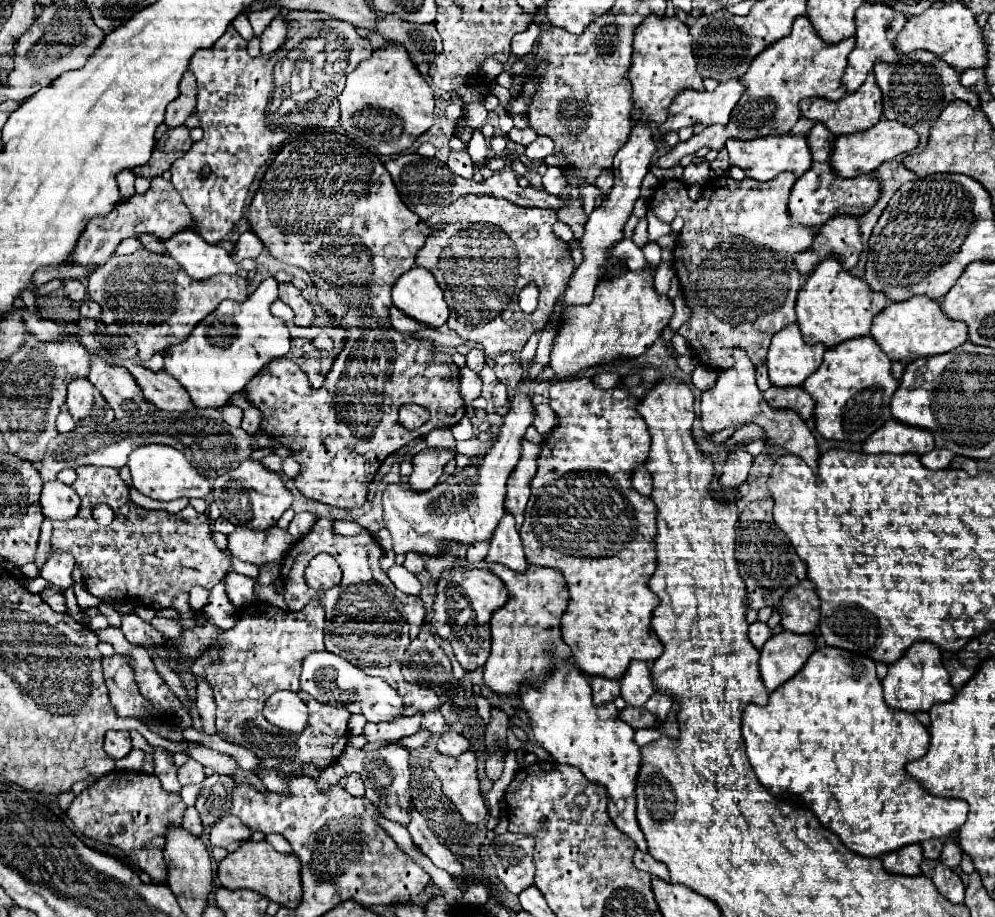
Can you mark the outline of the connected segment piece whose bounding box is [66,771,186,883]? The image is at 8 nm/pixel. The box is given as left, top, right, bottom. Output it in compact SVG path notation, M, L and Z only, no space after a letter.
M112 771L100 777L92 787L84 789L66 811L80 833L114 845L124 851L142 871L146 871L152 881L166 881L164 851L164 831L168 825L180 825L186 805L178 793L168 793L162 789L154 775Z

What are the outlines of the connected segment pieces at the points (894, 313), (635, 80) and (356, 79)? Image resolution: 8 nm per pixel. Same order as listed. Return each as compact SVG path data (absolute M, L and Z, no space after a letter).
M920 295L906 299L904 303L890 303L872 321L870 335L892 361L910 363L912 357L930 357L962 345L968 339L968 325L956 319L948 319L938 301Z
M648 15L634 33L634 55L632 69L628 71L632 83L632 117L642 121L664 123L668 119L668 107L674 97L684 89L702 91L702 75L696 69L696 59L692 51L692 35L688 27L674 15Z
M388 43L372 53L370 59L358 63L348 75L346 87L338 97L340 125L346 135L380 155L396 155L406 151L418 135L434 123L434 91L412 63L402 43Z

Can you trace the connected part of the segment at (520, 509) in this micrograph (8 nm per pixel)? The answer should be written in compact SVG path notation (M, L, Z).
M522 439L520 463L514 467L514 471L506 483L506 509L514 515L518 527L524 519L524 507L530 497L530 481L536 475L538 455L540 455L540 445L534 445L534 443Z

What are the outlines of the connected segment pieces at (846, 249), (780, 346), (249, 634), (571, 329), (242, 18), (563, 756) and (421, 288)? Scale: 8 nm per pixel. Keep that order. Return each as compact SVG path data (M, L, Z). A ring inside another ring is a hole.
M836 215L824 223L810 247L812 253L818 255L818 261L826 259L828 255L838 255L844 269L852 269L858 263L862 253L862 235L860 223L856 217Z
M798 323L784 327L772 337L766 365L768 377L776 387L794 387L802 385L808 375L812 375L824 355L826 347L808 345L800 335Z
M254 601L248 611L238 613L232 629L218 633L220 645L210 653L195 660L191 672L206 677L214 689L216 703L216 731L224 741L242 745L254 751L266 769L298 771L302 763L316 763L320 767L330 765L340 757L346 747L346 727L350 713L342 707L332 707L312 699L300 691L300 667L304 655L324 651L324 607L320 601L310 601L302 611L282 611L264 601ZM276 691L296 691L308 705L308 727L300 735L288 735L278 727L272 727L264 715L264 701Z
M654 269L626 271L618 277L602 277L596 285L594 299L588 305L568 307L564 323L556 331L556 343L550 351L550 367L564 379L580 369L608 363L618 357L638 357L646 353L664 327L674 317L674 305L668 295L660 295L654 287Z
M245 13L239 14L232 24L245 40L249 41L253 37L254 32Z
M564 661L554 665L540 681L524 683L520 687L520 709L528 715L534 737L540 747L544 747L556 763L566 763L578 767L590 783L608 789L608 815L612 823L628 837L634 839L640 851L646 849L646 839L636 821L636 795L634 781L640 769L640 747L632 743L634 729L620 721L614 703L594 705L592 687L588 677L574 667L574 663Z
M412 267L392 287L394 305L408 317L414 317L428 327L440 327L448 319L448 305L442 287L424 267Z

